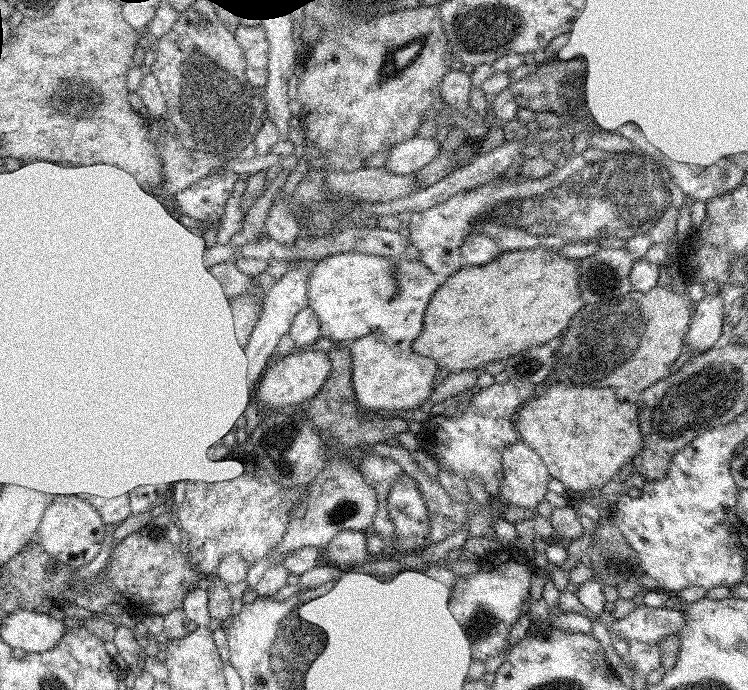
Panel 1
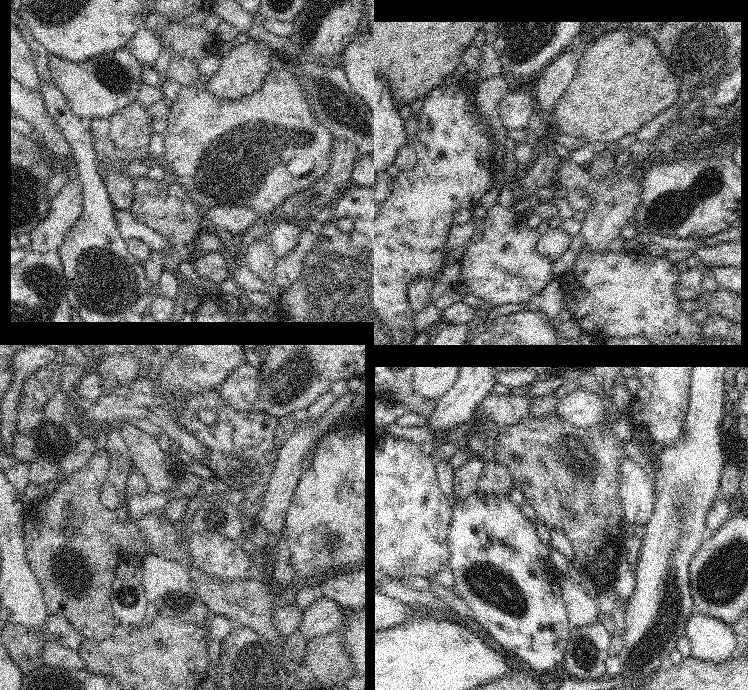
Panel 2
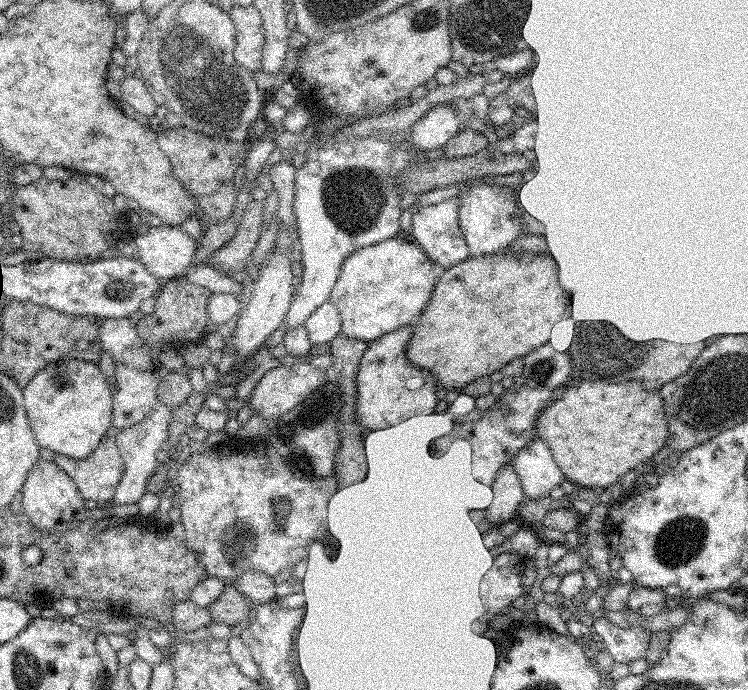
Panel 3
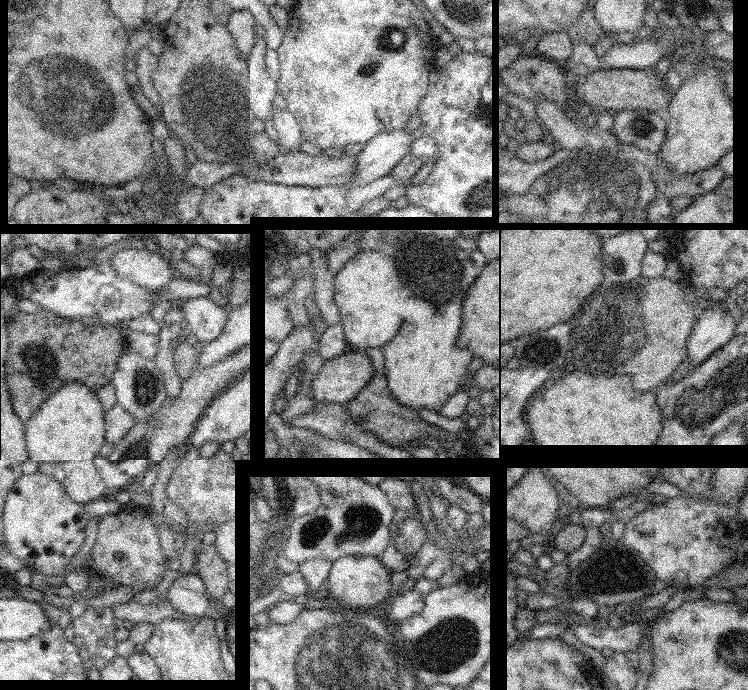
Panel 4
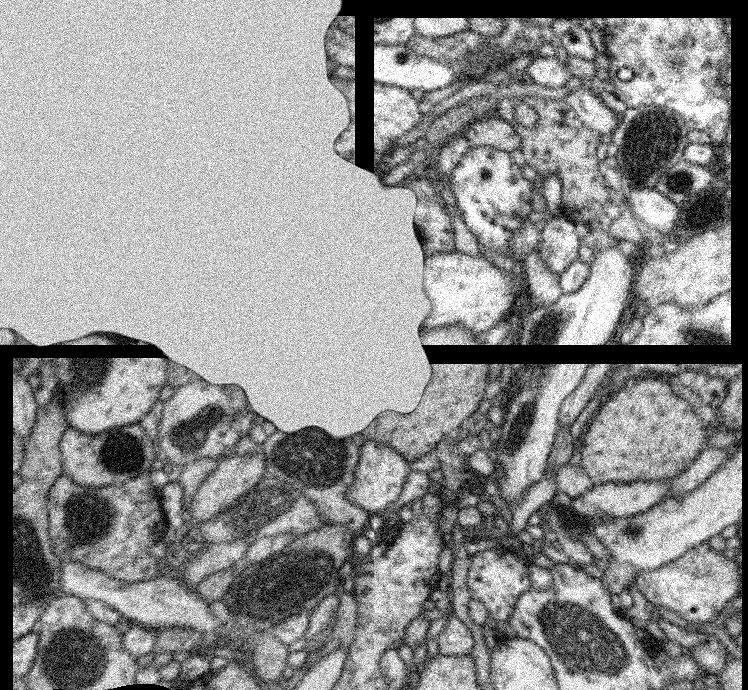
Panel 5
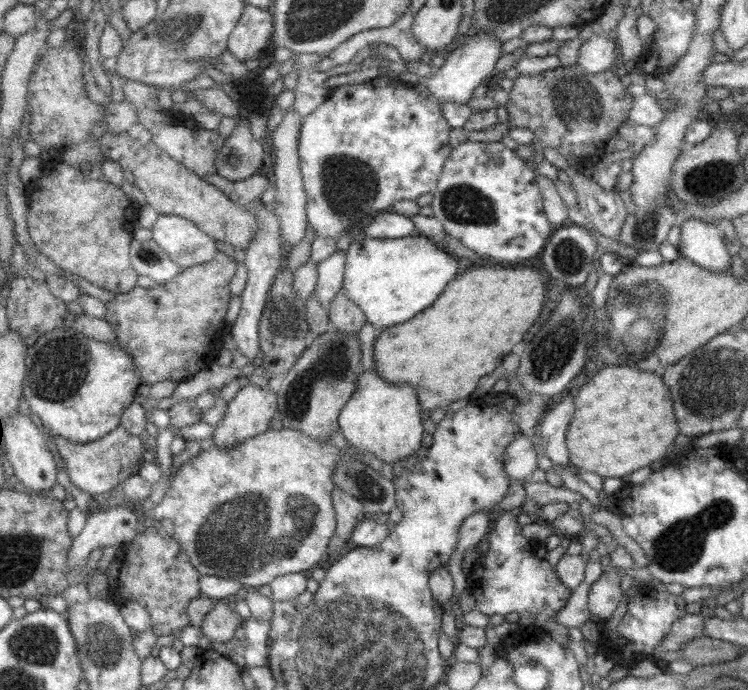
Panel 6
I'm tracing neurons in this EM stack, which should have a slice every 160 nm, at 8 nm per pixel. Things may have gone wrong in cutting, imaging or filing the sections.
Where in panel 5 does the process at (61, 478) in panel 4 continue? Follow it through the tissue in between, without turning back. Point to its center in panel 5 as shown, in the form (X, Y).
(116, 457)

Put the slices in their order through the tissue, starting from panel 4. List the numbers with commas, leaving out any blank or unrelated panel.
4, 1, 3, 6, 2, 5

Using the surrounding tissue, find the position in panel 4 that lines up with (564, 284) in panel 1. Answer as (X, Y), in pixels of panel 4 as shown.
(569, 261)

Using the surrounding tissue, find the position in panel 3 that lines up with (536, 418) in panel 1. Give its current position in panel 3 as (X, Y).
(552, 424)

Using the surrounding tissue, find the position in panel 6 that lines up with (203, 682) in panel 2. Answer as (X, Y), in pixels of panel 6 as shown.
(229, 325)

